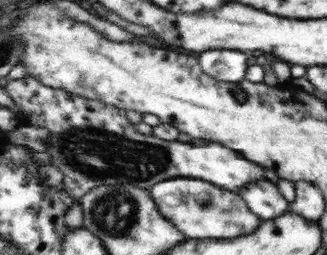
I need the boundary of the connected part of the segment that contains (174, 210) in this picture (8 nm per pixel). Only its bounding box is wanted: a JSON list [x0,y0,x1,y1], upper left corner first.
[151,177,263,239]

